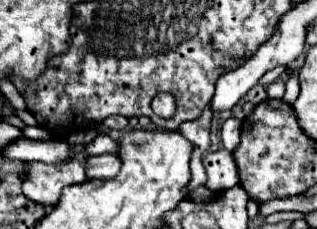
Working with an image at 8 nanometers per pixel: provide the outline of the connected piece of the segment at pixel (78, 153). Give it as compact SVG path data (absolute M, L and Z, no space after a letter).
M72 144L70 150L74 150L74 156L66 162L60 162L58 166L54 164L44 164L44 162L28 162L26 164L26 178L22 180L22 192L26 194L26 198L44 204L44 206L54 206L60 200L60 190L64 186L72 186L72 184L80 184L86 180L86 154L82 154L84 146L82 144Z

